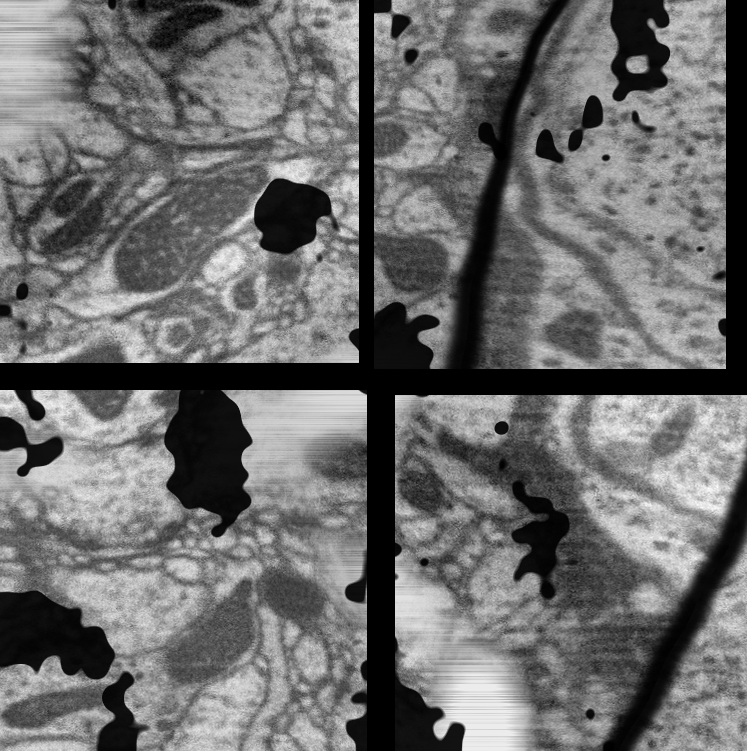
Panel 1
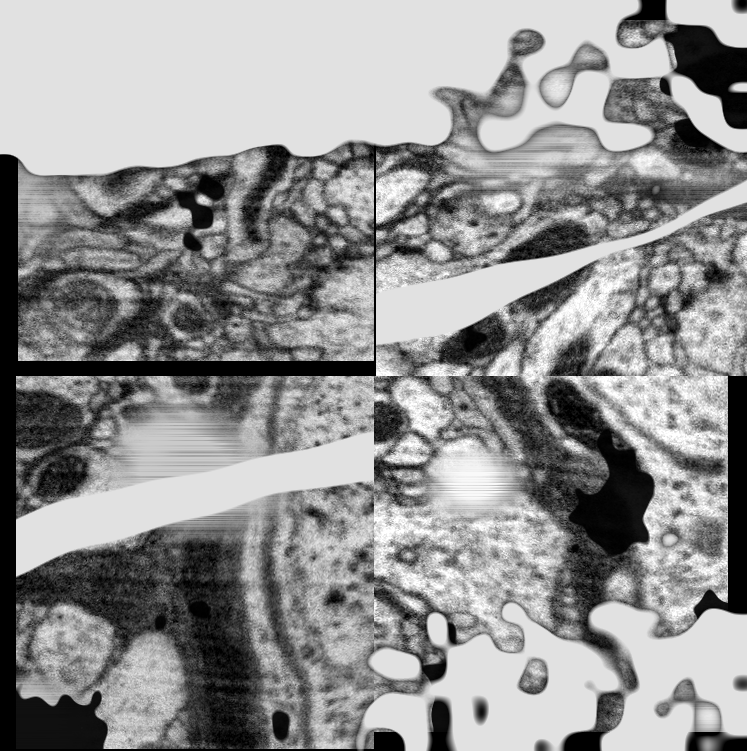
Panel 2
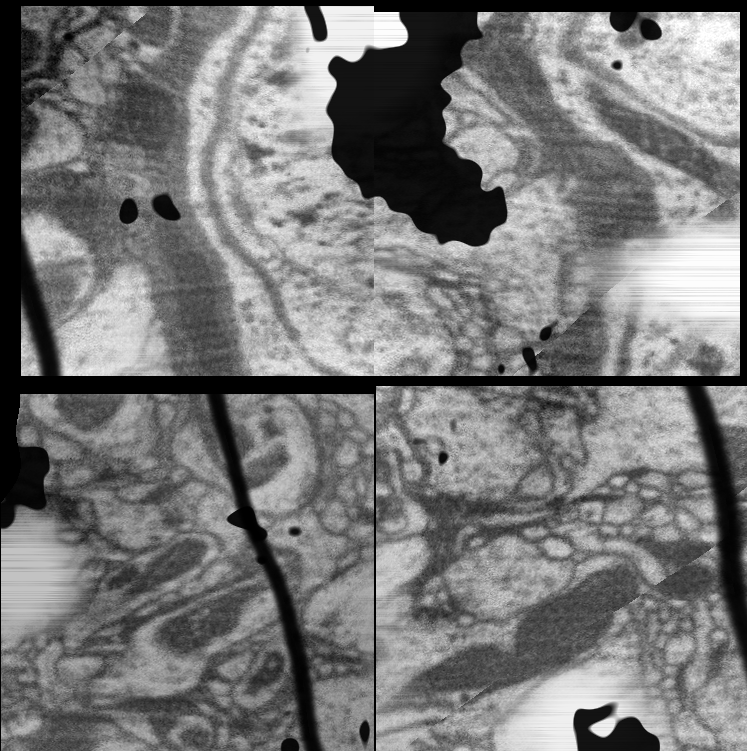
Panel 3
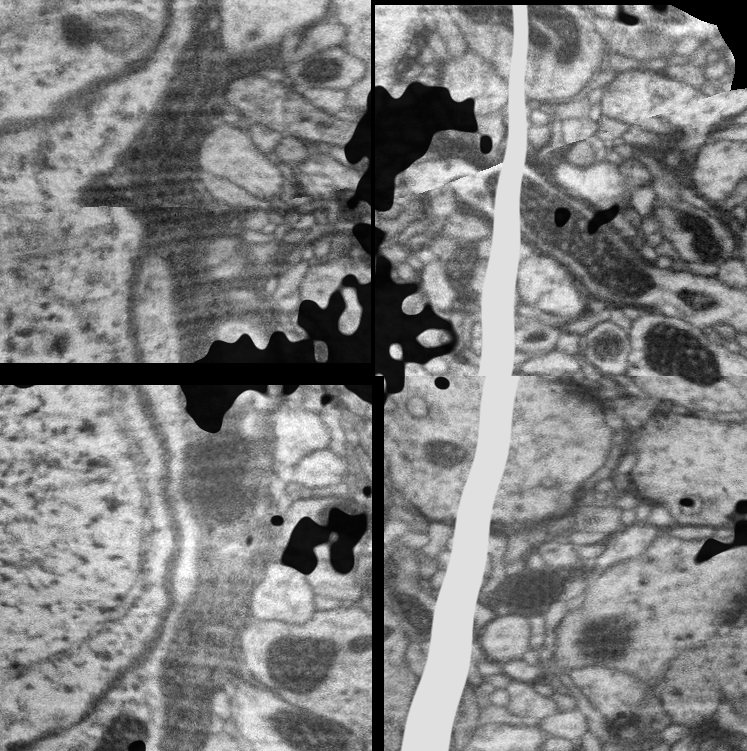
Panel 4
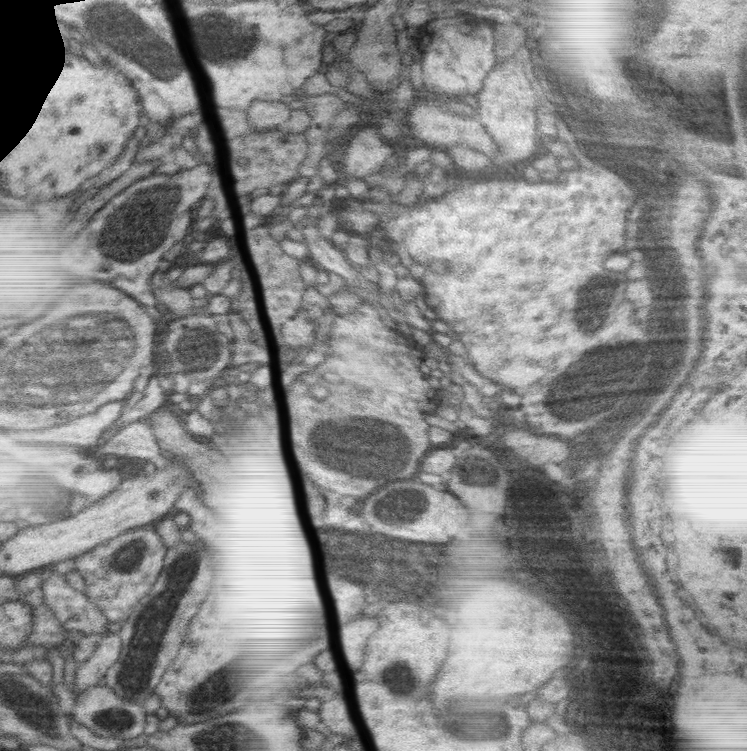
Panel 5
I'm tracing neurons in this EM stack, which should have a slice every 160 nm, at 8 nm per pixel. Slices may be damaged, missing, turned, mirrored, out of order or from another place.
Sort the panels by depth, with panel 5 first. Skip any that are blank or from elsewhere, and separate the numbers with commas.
5, 2, 3, 1, 4

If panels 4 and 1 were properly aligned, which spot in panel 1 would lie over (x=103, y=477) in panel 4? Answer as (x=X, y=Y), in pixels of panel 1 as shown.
(x=591, y=81)

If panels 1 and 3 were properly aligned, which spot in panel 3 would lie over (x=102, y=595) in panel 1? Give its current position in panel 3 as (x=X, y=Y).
(x=478, y=567)

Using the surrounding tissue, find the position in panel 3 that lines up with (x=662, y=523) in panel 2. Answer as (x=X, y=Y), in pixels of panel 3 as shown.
(x=696, y=184)

